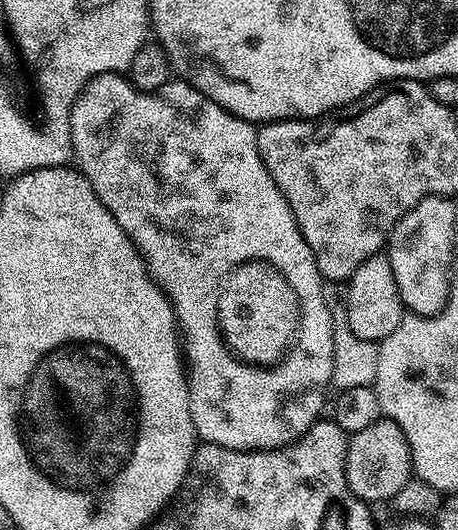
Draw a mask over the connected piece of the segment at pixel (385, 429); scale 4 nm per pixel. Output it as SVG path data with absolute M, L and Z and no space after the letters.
M381 418L366 426L366 430L351 433L346 454L346 482L357 498L392 502L413 476L410 446L398 422Z

